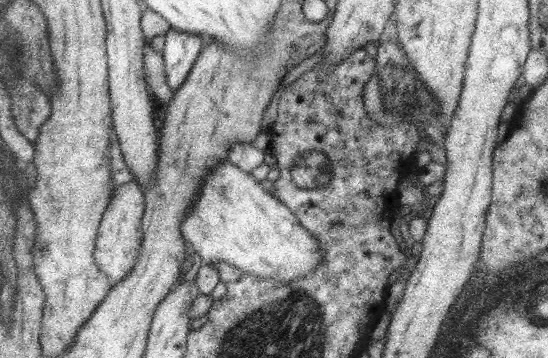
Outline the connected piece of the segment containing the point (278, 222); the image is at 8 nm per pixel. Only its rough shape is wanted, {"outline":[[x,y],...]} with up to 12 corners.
{"outline":[[228,160],[181,233],[203,264],[289,284],[324,258],[292,210]]}

